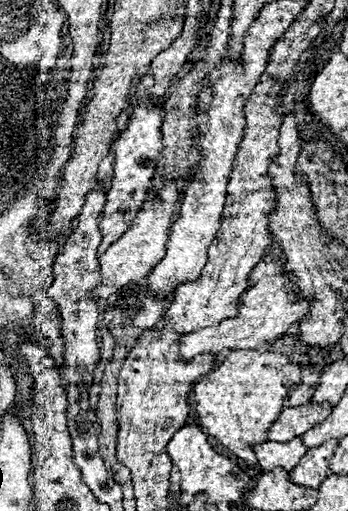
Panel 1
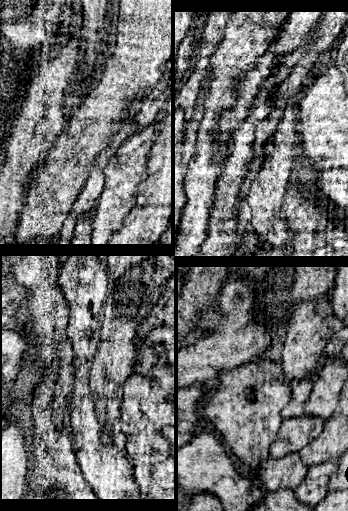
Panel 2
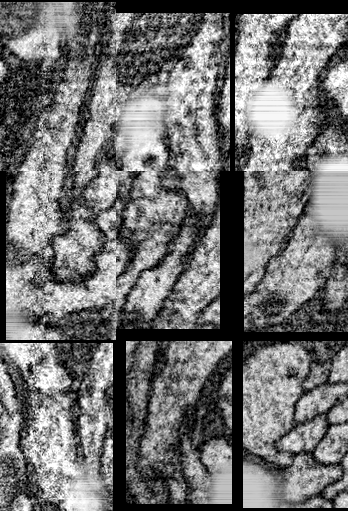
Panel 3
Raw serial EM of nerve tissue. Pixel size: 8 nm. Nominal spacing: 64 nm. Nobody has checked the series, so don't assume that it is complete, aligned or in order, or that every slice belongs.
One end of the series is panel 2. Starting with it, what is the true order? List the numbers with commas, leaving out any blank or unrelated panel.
2, 1, 3

